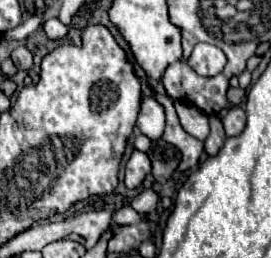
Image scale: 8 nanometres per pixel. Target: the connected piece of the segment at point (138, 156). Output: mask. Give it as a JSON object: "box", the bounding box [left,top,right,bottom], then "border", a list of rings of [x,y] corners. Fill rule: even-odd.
{"box":[125,151,151,189],"border":[[[133,151],[127,165],[125,165],[125,185],[129,189],[135,189],[141,185],[145,175],[151,173],[151,161],[143,151]]]}

